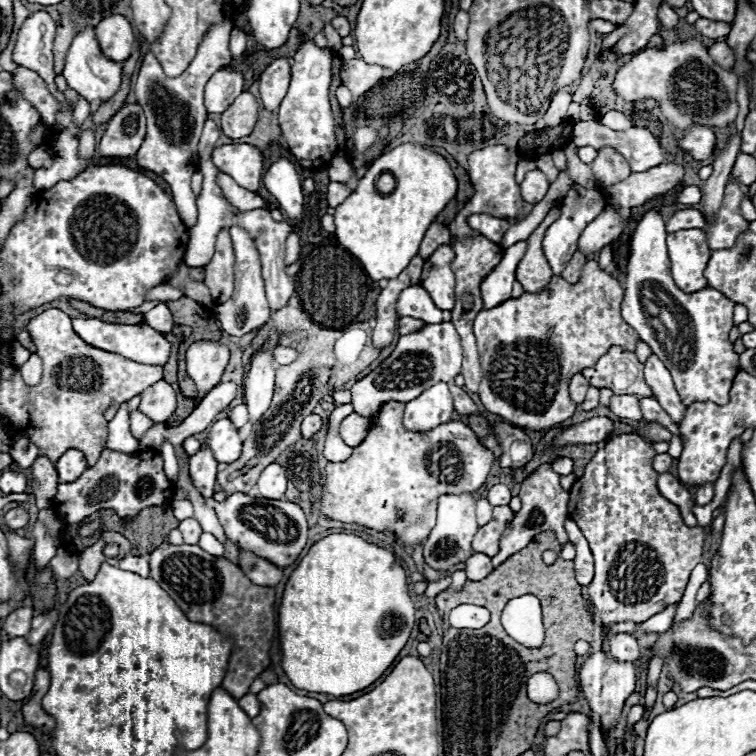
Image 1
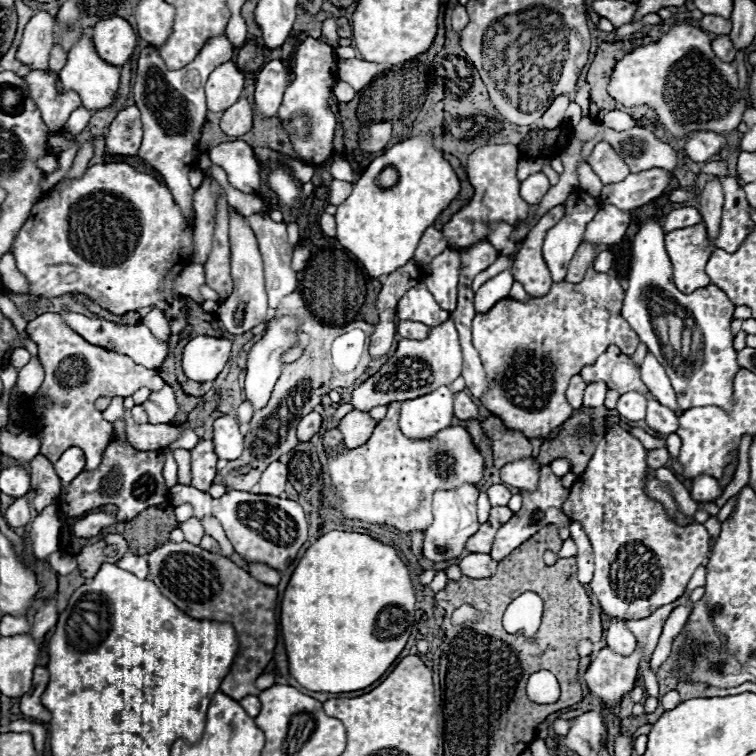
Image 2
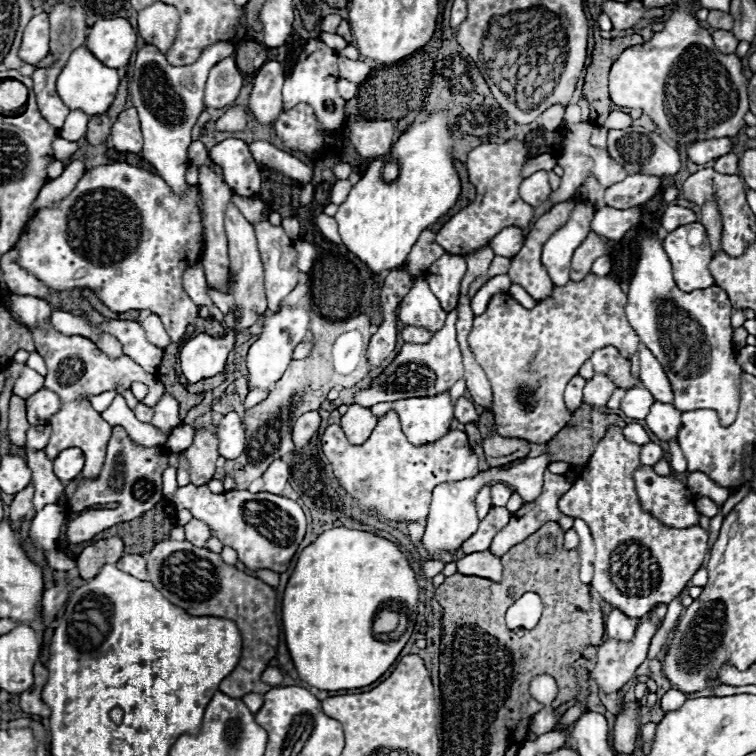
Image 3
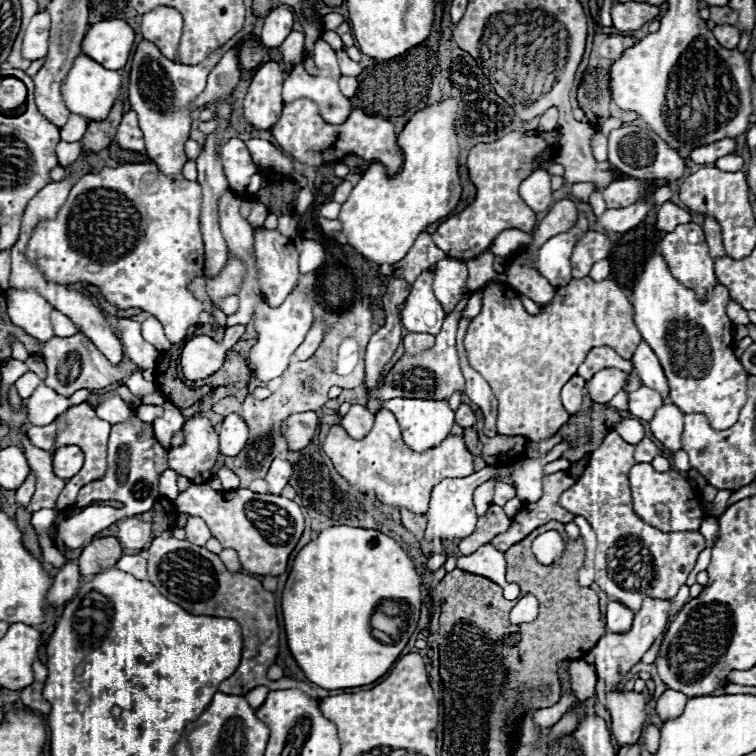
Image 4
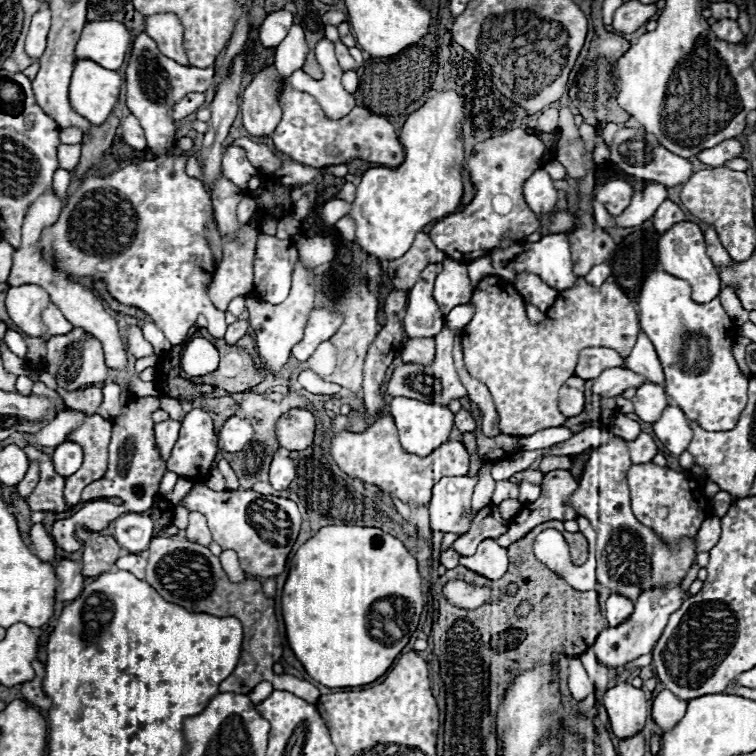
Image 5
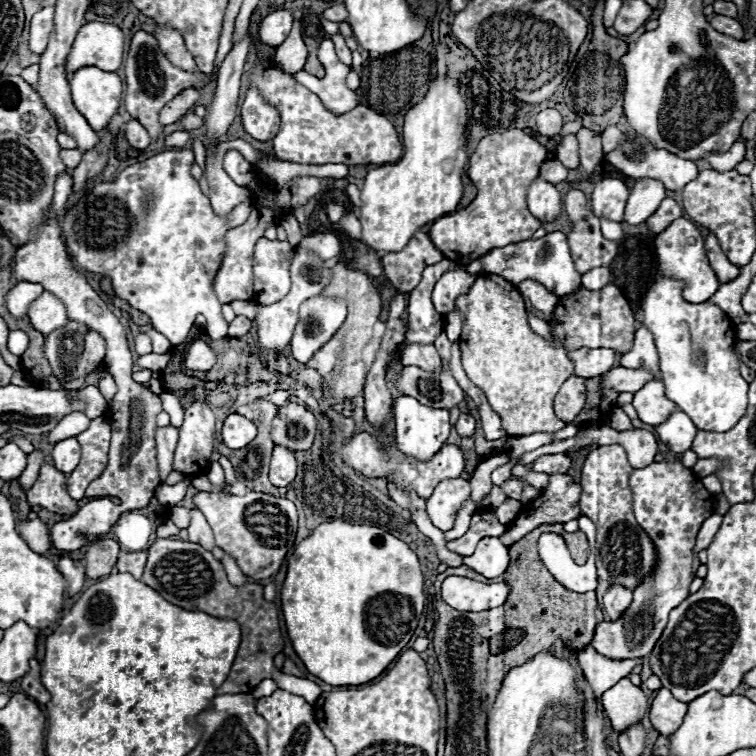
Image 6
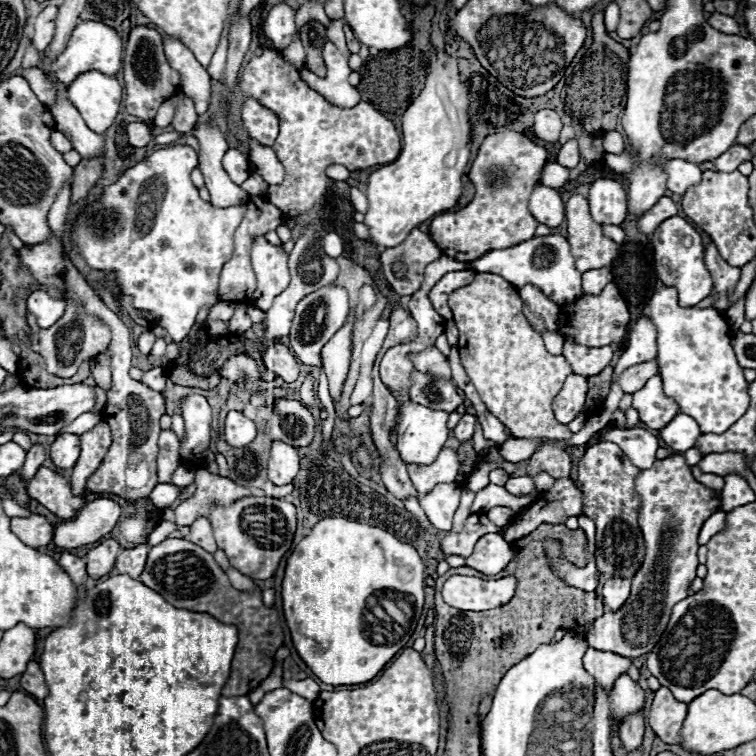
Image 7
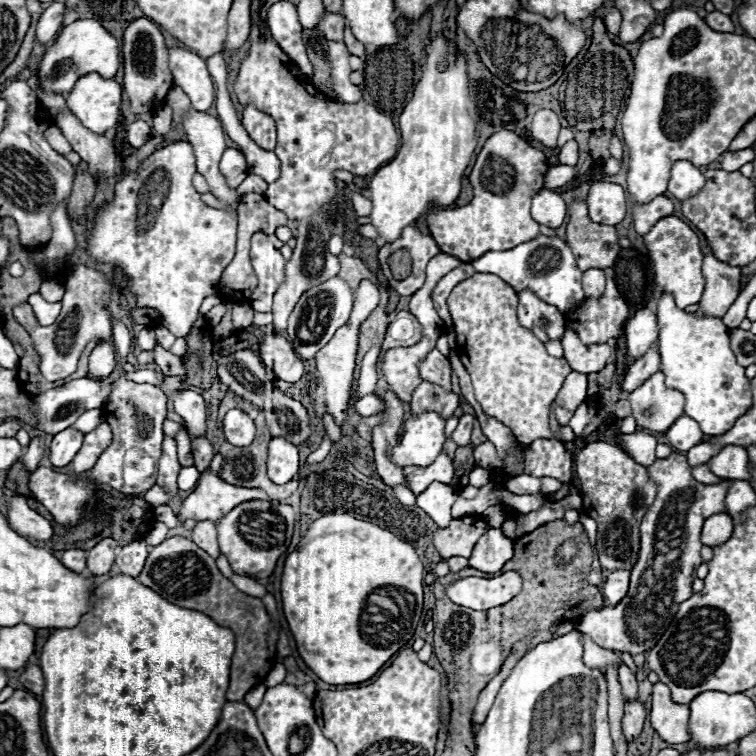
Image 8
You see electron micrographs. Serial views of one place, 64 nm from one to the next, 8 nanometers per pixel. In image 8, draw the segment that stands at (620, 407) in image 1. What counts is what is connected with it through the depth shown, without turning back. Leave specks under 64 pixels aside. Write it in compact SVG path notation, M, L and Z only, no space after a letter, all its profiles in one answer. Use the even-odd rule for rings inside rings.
M656 372L640 388L628 394L638 426L650 432L666 432L684 414L684 396L664 386L664 374Z

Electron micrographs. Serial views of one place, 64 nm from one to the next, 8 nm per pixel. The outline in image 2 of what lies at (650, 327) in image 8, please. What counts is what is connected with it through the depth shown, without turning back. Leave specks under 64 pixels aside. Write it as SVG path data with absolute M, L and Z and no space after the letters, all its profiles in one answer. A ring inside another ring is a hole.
M650 352L646 354L646 358L644 358L640 370L642 370L642 380L644 380L644 384L648 386L650 394L652 394L660 404L664 404L664 406L670 408L672 412L680 414L682 410L680 410L680 406L678 406L678 402L676 402L676 392L672 390L670 378L666 376L664 366L662 366Z

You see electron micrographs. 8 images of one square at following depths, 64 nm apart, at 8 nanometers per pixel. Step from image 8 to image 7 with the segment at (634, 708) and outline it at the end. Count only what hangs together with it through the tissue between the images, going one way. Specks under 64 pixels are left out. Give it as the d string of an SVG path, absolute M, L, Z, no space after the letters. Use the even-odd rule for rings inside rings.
M642 712L628 716L620 728L618 728L618 736L622 740L622 748L626 752L638 750L642 746L642 738L644 738L644 718Z

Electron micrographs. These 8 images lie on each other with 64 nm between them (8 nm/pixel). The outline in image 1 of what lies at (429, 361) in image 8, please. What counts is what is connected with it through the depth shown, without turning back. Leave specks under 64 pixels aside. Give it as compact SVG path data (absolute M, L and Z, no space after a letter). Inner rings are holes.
M404 316L398 320L398 332L400 334L408 334L408 332L416 332L418 328L422 328L424 322L422 320L416 320L416 318L410 318L410 316Z

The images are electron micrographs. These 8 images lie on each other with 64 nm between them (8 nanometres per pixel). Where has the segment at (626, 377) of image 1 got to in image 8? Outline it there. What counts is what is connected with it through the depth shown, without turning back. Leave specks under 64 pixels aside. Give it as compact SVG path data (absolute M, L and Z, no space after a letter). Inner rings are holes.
M566 330L562 346L564 346L564 358L568 360L572 370L580 374L600 372L612 354L612 348L608 344L592 344L592 346L582 344L572 330Z

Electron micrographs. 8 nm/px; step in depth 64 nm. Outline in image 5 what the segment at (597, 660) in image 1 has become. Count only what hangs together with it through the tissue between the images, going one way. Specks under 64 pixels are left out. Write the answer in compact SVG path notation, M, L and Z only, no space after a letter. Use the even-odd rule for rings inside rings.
M676 586L672 590L648 590L648 592L642 592L640 598L636 600L634 604L634 614L620 626L616 628L604 628L600 632L600 636L596 638L592 650L598 658L600 664L604 664L606 668L620 668L620 666L626 666L628 662L640 658L642 654L648 654L652 652L656 640L662 636L666 624L668 624L668 618L672 612L676 612L676 608L680 608L682 604L682 588Z

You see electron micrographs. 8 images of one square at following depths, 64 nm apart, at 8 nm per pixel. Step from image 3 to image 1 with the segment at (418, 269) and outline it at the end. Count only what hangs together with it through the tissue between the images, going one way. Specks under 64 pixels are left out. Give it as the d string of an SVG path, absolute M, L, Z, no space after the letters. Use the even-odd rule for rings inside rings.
M432 222L432 226L428 228L428 232L426 232L426 236L424 236L424 240L422 240L422 244L420 244L420 250L418 250L418 254L420 256L424 256L424 258L428 258L438 246L442 246L442 244L448 244L452 240L452 234L450 234L450 230L444 226L444 224L438 224L438 222Z

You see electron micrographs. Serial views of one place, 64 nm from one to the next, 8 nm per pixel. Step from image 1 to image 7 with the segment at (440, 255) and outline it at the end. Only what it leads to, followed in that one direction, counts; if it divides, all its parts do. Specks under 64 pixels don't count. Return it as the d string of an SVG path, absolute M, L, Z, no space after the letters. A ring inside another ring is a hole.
M458 270L458 272L448 272L448 274L444 274L444 276L436 282L436 286L434 286L432 292L430 292L430 300L432 300L434 308L438 310L438 314L440 314L442 318L446 318L446 320L452 318L452 310L450 310L450 306L448 306L450 294L452 294L454 290L462 288L462 286L468 286L468 284L474 280L474 276L476 276L474 270Z

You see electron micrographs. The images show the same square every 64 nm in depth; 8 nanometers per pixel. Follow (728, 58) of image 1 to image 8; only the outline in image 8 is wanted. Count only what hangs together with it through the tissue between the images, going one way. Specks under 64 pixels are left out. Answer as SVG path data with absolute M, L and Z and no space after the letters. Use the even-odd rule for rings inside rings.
M710 12L706 18L706 24L712 28L712 30L716 30L716 32L734 32L734 24L732 24L732 20L730 20L730 16L726 16L726 14L722 14L722 12Z

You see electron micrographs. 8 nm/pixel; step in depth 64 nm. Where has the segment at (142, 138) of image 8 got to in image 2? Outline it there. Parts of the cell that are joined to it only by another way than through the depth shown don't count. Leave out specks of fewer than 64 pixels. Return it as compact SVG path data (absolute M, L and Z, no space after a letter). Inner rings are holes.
M128 106L118 112L118 116L108 126L106 152L134 156L142 142L142 118L136 106Z

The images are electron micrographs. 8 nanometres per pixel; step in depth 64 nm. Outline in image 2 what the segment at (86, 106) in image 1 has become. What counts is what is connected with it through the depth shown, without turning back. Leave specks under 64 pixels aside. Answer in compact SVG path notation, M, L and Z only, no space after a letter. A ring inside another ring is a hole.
M84 106L76 108L76 110L70 114L68 122L64 124L64 136L66 136L66 138L76 138L76 136L86 128L88 120L90 120L90 110L86 110Z

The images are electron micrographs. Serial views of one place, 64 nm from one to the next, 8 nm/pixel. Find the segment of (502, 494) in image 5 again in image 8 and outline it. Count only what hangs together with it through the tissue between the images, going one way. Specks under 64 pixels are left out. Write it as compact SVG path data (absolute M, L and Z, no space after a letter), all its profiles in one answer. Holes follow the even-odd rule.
M520 474L520 476L510 478L506 482L506 488L514 494L538 494L540 492L540 480L536 476Z

